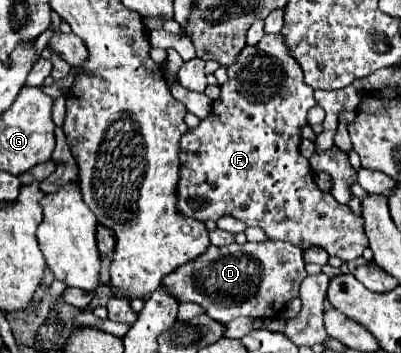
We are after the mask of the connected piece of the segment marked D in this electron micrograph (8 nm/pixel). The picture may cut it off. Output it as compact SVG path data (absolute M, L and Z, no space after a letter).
M230 243L224 247L210 245L208 251L184 265L180 265L172 275L164 277L164 283L180 303L190 301L204 307L204 311L220 321L228 323L240 315L270 319L276 317L288 301L298 297L298 287L306 277L302 249L282 243Z

